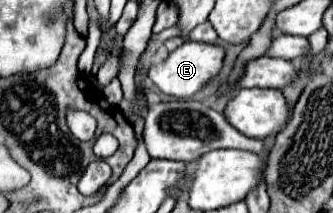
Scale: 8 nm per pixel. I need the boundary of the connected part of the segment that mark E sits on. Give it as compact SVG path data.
M185 41L179 49L175 49L163 63L157 63L149 69L149 79L167 95L187 99L195 95L199 89L203 89L223 67L225 59L225 47L211 45L211 43L197 43L197 41Z

